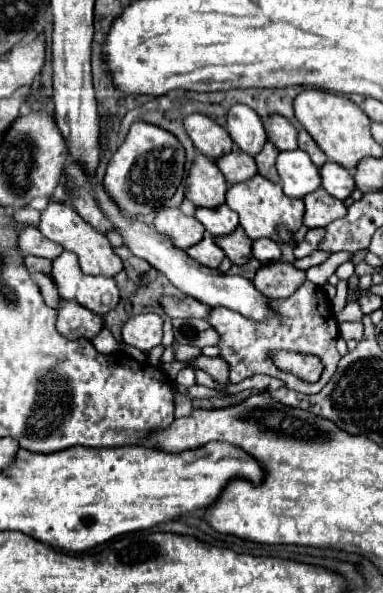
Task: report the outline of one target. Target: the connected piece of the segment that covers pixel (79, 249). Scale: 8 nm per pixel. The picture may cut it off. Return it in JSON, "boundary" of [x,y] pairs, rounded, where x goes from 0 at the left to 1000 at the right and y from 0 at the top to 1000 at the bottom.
{"boundary":[[[159,339],[128,342],[128,349],[107,359],[107,376],[102,386],[112,396],[123,396],[133,406],[164,413],[170,423],[185,423],[206,433],[211,454],[222,464],[274,464],[274,467],[300,467],[311,457],[321,457],[321,440],[300,430],[285,403],[248,390],[238,379],[227,379],[185,349],[175,349]]]}

